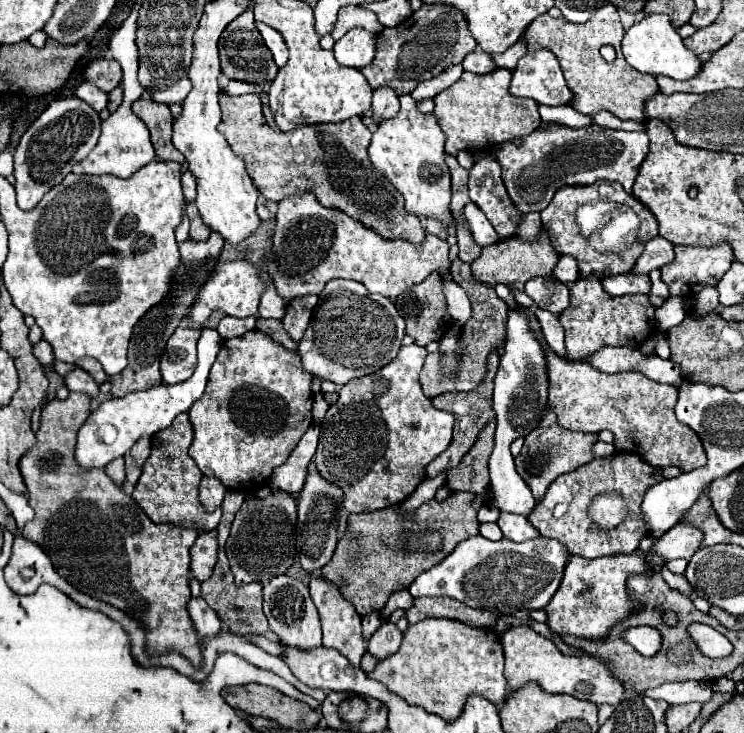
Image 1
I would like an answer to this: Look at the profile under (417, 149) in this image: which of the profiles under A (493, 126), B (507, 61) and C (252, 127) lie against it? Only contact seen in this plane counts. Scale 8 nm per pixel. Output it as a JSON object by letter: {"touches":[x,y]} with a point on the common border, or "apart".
{"A":{"touches":[441,130]},"B":"apart","C":{"touches":[388,181]}}

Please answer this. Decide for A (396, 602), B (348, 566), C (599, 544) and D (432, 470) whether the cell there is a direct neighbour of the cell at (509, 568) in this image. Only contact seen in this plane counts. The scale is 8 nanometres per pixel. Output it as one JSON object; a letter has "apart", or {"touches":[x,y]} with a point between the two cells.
{"A":{"touches":[410,593]},"B":{"touches":[443,559]},"C":{"touches":[559,542]},"D":"apart"}

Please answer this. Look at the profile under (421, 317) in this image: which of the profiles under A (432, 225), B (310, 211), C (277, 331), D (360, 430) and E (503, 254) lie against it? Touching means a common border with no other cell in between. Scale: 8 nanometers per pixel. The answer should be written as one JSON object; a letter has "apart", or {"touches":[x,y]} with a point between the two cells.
{"A":"apart","B":{"touches":[418,282]},"C":"apart","D":{"touches":[420,344]},"E":"apart"}

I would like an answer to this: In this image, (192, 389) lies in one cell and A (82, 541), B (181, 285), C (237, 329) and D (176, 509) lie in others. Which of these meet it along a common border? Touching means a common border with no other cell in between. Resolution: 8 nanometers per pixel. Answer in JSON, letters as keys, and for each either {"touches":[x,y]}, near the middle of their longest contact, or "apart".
{"A":{"touches":[75,449]},"B":{"touches":[138,390]},"C":{"touches":[219,334]},"D":{"touches":[169,425]}}

